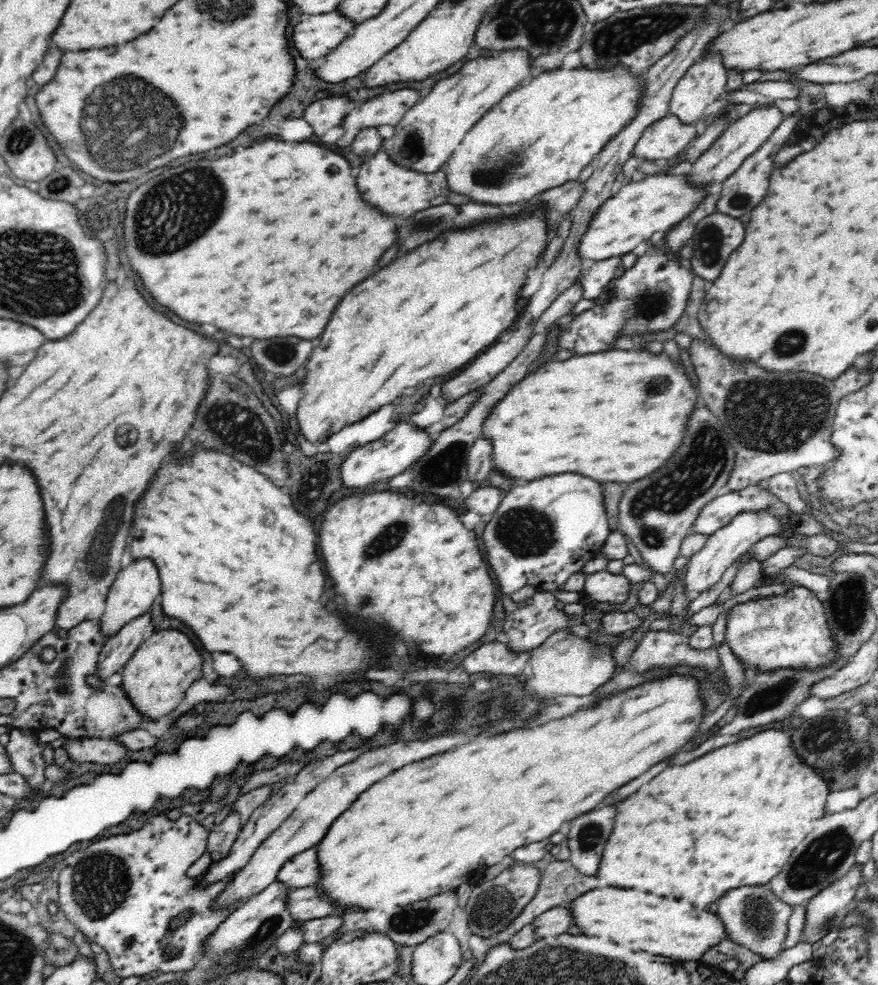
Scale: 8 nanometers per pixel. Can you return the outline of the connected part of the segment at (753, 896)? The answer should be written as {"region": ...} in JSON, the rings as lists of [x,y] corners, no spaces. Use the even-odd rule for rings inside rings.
{"region":[[[767,884],[762,886],[742,886],[729,890],[718,902],[720,919],[725,938],[730,942],[751,950],[765,961],[776,958],[783,951],[787,938],[787,926],[794,906],[780,900]]]}

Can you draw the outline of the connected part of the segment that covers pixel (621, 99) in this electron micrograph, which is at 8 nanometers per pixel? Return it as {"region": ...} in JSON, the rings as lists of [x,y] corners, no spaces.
{"region":[[[621,66],[612,70],[554,70],[550,74],[540,71],[533,79],[527,87],[504,96],[464,135],[442,168],[452,192],[468,196],[471,202],[510,206],[574,180],[584,166],[593,164],[604,143],[633,119],[642,86],[641,76],[635,78]]]}

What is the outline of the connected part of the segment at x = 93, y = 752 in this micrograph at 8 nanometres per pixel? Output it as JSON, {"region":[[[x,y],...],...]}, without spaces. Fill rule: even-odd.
{"region":[[[67,737],[61,747],[72,762],[100,763],[102,765],[114,764],[128,751],[115,740],[98,737],[80,737],[77,739]]]}

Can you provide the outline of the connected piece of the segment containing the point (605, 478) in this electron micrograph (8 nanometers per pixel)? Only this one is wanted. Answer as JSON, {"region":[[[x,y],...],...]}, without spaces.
{"region":[[[613,349],[607,352],[597,354],[586,354],[585,356],[572,356],[564,362],[548,362],[536,368],[529,368],[524,374],[522,380],[518,380],[488,412],[486,420],[482,422],[480,428],[480,438],[490,440],[492,444],[492,468],[498,470],[504,478],[510,480],[536,480],[542,476],[552,476],[552,474],[564,474],[564,472],[572,472],[572,474],[582,474],[588,476],[600,484],[604,482],[634,482],[636,478],[642,478],[650,472],[654,472],[659,468],[660,464],[664,464],[672,452],[676,450],[676,446],[680,444],[680,438],[684,434],[684,420],[690,412],[690,406],[694,404],[694,390],[688,386],[688,378],[684,375],[682,362],[672,363],[666,354],[656,356],[643,351],[629,351]]]}

